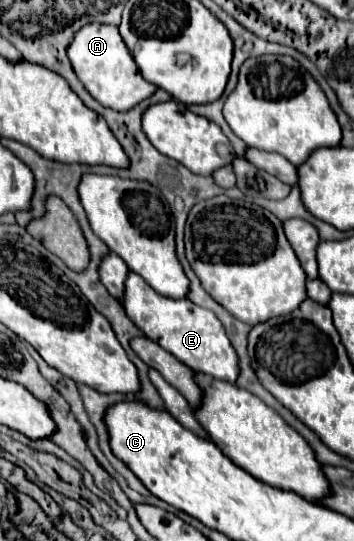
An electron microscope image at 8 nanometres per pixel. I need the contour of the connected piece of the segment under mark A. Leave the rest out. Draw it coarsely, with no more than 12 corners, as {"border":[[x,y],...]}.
{"border":[[84,25],[68,59],[86,91],[128,111],[156,87],[118,29]]}

